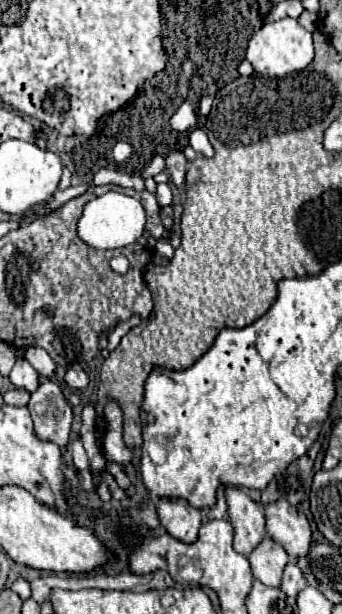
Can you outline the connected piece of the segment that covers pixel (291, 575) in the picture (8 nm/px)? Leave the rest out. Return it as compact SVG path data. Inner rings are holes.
M290 562L290 564L284 568L280 590L282 590L284 594L296 598L296 594L298 594L304 586L306 586L306 582L304 582L304 576L300 574L300 568L298 568L294 562Z

